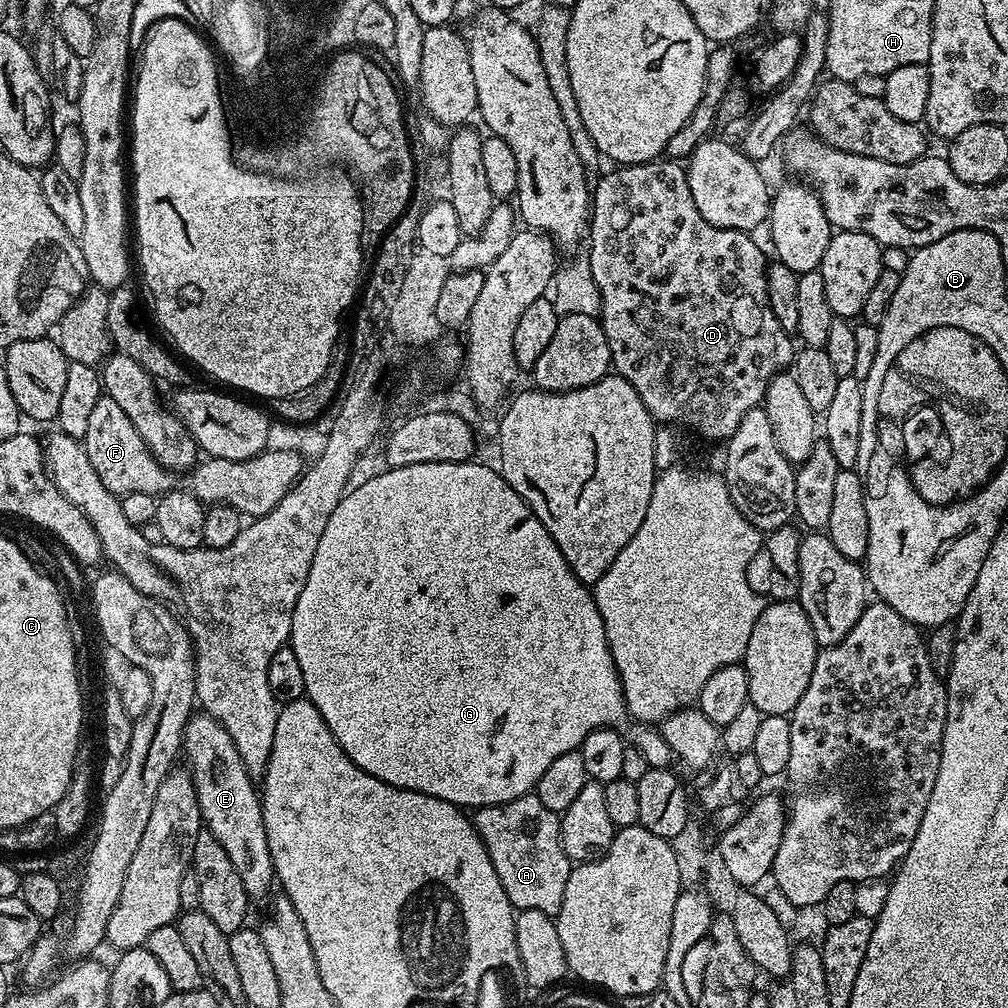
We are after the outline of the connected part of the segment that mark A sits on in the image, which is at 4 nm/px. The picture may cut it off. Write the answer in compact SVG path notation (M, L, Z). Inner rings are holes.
M529 794L510 802L475 809L474 823L476 833L486 846L486 854L490 854L490 862L494 862L494 874L498 874L498 882L502 882L502 890L506 890L506 898L510 898L513 909L522 912L542 910L542 914L555 918L558 910L562 910L562 894L566 894L566 882L574 867L566 850L562 850L560 816L546 810L546 806L542 806L535 794Z

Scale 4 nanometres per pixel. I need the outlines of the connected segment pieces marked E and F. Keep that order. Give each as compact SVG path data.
M196 712L187 722L182 752L184 759L186 758L190 764L188 772L195 786L195 793L198 794L200 817L205 829L222 843L222 848L229 855L230 862L233 863L249 899L254 902L264 899L276 879L269 843L266 841L263 803L257 787L255 790L253 786L255 784L253 777L249 775L245 763L234 747L233 739L213 716L205 712Z
M102 394L94 404L82 443L87 451L87 458L97 471L103 486L119 497L126 493L161 496L177 485L177 475L162 467L150 454L149 448L142 442L141 435L134 429L134 424L123 413L122 406L107 394Z

